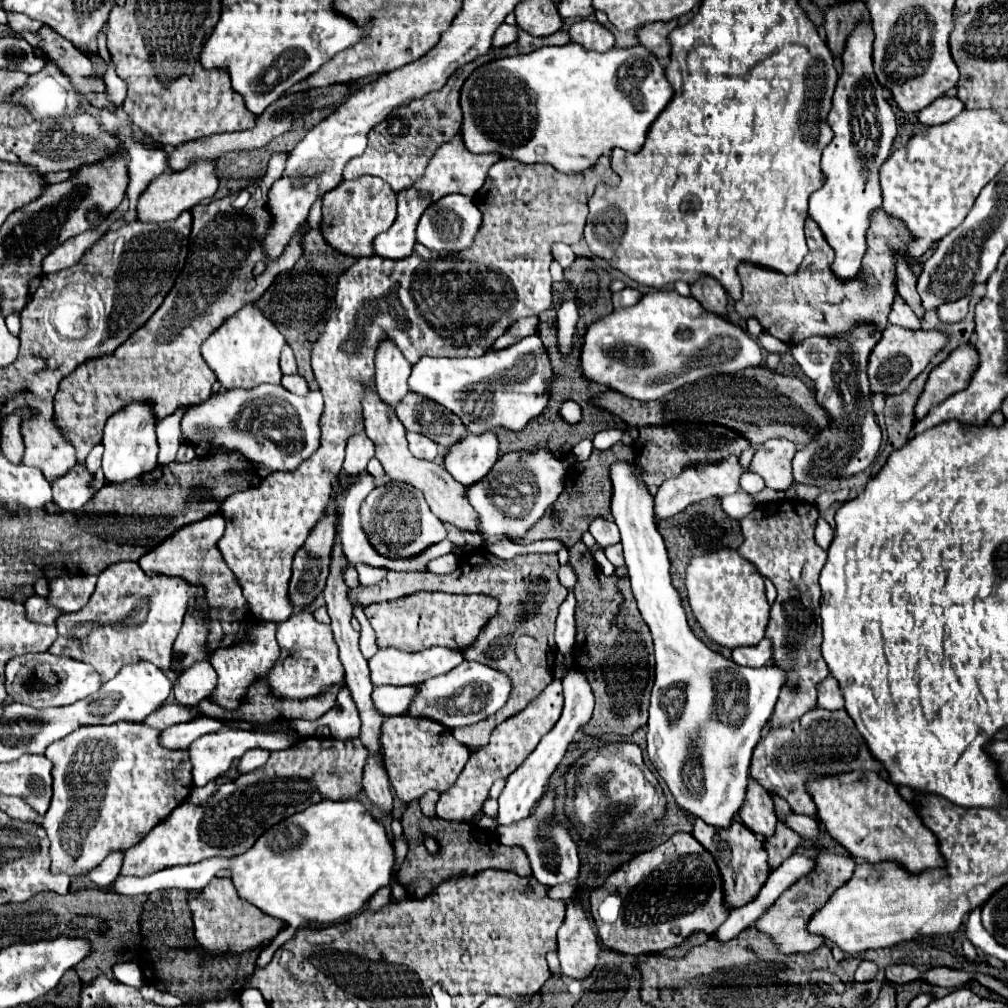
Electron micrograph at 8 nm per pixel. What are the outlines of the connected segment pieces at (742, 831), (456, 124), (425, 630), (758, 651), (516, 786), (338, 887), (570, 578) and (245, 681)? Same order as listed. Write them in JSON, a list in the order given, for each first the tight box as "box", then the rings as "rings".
[{"box":[692,819,770,909],"rings":[[[694,819],[692,835],[716,859],[716,865],[722,873],[722,891],[724,891],[726,907],[728,909],[738,909],[738,907],[748,905],[748,901],[754,901],[758,897],[762,885],[766,883],[768,875],[770,875],[768,853],[764,851],[762,841],[738,821],[734,821],[730,825],[730,829],[714,829],[714,827],[706,825],[702,819]]]},{"box":[344,29,570,191],"rings":[[[562,29],[562,31],[558,31],[550,37],[540,37],[540,39],[520,31],[520,37],[518,37],[516,43],[506,45],[502,49],[490,49],[488,55],[484,55],[484,57],[464,65],[462,69],[458,69],[454,73],[454,77],[450,77],[440,91],[428,93],[426,97],[416,99],[410,105],[392,111],[390,117],[386,117],[380,125],[376,125],[368,135],[368,147],[366,147],[364,155],[352,159],[346,165],[344,179],[358,179],[362,175],[374,175],[374,177],[384,179],[394,191],[402,191],[402,189],[410,187],[414,181],[418,181],[422,177],[422,173],[424,173],[430,157],[438,149],[438,145],[452,141],[454,135],[460,131],[462,109],[458,105],[458,93],[460,93],[466,77],[476,67],[480,67],[486,61],[492,61],[496,57],[514,57],[514,55],[522,55],[522,53],[532,53],[532,51],[544,47],[544,45],[566,45],[566,43],[570,43],[568,29]]]},{"box":[364,593,498,651],"rings":[[[414,593],[396,601],[372,603],[364,607],[364,615],[376,631],[376,641],[382,649],[394,647],[400,651],[422,651],[440,645],[464,651],[494,617],[497,608],[498,601],[486,595],[458,597],[450,593]]]},{"box":[732,637,772,667],"rings":[[[764,637],[756,647],[740,647],[738,657],[732,657],[738,665],[746,667],[764,667],[772,663],[772,643],[770,637]]]},{"box":[478,671,594,831],"rings":[[[570,671],[564,681],[564,709],[562,709],[562,717],[558,719],[558,723],[554,725],[554,729],[550,733],[546,733],[540,741],[540,745],[528,755],[528,759],[508,777],[506,781],[506,787],[502,791],[502,795],[498,797],[498,815],[496,817],[488,817],[488,815],[482,815],[482,819],[478,821],[478,825],[486,831],[496,831],[500,825],[512,825],[524,817],[528,817],[528,813],[532,811],[534,803],[542,797],[544,793],[544,785],[548,783],[550,775],[556,771],[556,767],[560,765],[568,745],[572,743],[574,735],[580,731],[582,725],[586,725],[592,717],[592,709],[594,709],[594,695],[592,695],[592,689],[584,677],[582,671]]]},{"box":[110,801,407,931],"rings":[[[320,801],[268,829],[252,849],[238,857],[212,857],[200,863],[164,869],[142,879],[118,877],[110,889],[120,895],[154,893],[172,887],[190,891],[204,888],[216,871],[230,869],[232,883],[244,901],[270,917],[290,923],[290,931],[296,931],[308,921],[342,921],[360,911],[380,887],[391,887],[395,901],[407,899],[405,888],[392,883],[394,863],[394,845],[384,825],[376,821],[360,801]]]},{"box":[558,563,576,589],"rings":[[[566,563],[566,565],[560,565],[560,571],[558,571],[558,579],[562,581],[562,585],[566,587],[566,589],[574,589],[574,585],[576,585],[576,571],[574,571],[574,567],[570,565],[570,563]]]},{"box":[208,621,280,709],"rings":[[[258,621],[250,633],[250,639],[246,645],[236,645],[232,649],[220,649],[212,655],[212,667],[214,667],[218,681],[214,693],[210,693],[208,699],[214,699],[216,705],[222,705],[224,709],[238,709],[242,703],[242,697],[246,697],[246,689],[260,677],[274,667],[274,661],[280,657],[280,647],[276,643],[276,623]]]}]

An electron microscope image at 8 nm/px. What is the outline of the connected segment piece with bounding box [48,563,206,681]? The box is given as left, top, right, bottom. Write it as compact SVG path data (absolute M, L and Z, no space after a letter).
M114 563L98 575L98 585L88 605L76 613L64 613L56 621L58 639L48 651L94 665L102 681L116 677L124 665L138 661L150 661L168 673L172 643L182 627L188 599L198 595L198 603L204 607L202 591L202 587L186 585L178 577L144 575L138 563Z

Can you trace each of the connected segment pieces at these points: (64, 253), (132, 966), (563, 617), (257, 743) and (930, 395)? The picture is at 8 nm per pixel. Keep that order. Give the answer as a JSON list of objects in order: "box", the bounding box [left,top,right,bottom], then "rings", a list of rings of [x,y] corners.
[{"box":[44,229,102,273],"rings":[[[88,229],[86,233],[80,233],[78,237],[72,237],[64,245],[58,245],[44,258],[44,273],[56,273],[60,269],[68,269],[70,265],[76,265],[86,249],[96,245],[102,239],[100,229]]]},{"box":[112,961,146,989],"rings":[[[130,961],[130,963],[116,963],[112,967],[112,975],[114,975],[114,979],[118,983],[124,983],[124,985],[130,985],[130,987],[136,987],[136,989],[140,989],[146,983],[140,965],[134,963],[134,961]]]},{"box":[556,593,576,655],"rings":[[[568,593],[564,603],[560,605],[560,613],[556,619],[556,647],[562,655],[572,653],[574,645],[576,645],[576,639],[574,639],[576,637],[576,621],[572,621],[574,605],[576,605],[576,599],[572,593]]]},{"box":[190,727,298,785],"rings":[[[222,727],[214,733],[206,733],[202,737],[198,737],[192,745],[190,745],[190,759],[192,759],[192,775],[194,775],[194,785],[206,785],[222,775],[228,773],[230,765],[236,759],[242,759],[242,755],[250,749],[266,749],[266,751],[278,751],[278,749],[290,749],[290,745],[294,745],[294,741],[298,739],[298,735],[294,733],[262,733],[262,731],[238,731],[232,727]]]},{"box":[914,343,978,421],"rings":[[[970,343],[954,349],[946,361],[930,371],[926,389],[922,391],[922,397],[918,397],[918,405],[914,407],[916,421],[922,419],[930,411],[930,407],[942,403],[942,399],[948,399],[956,391],[962,391],[970,383],[976,367],[978,353]]]}]

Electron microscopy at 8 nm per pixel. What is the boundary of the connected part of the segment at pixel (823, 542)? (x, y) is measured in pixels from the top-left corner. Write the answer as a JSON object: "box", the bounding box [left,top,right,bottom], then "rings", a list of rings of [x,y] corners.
{"box":[816,519,834,551],"rings":[[[818,519],[818,525],[816,525],[816,543],[826,551],[832,543],[832,537],[834,537],[834,529],[828,525],[826,519]]]}

